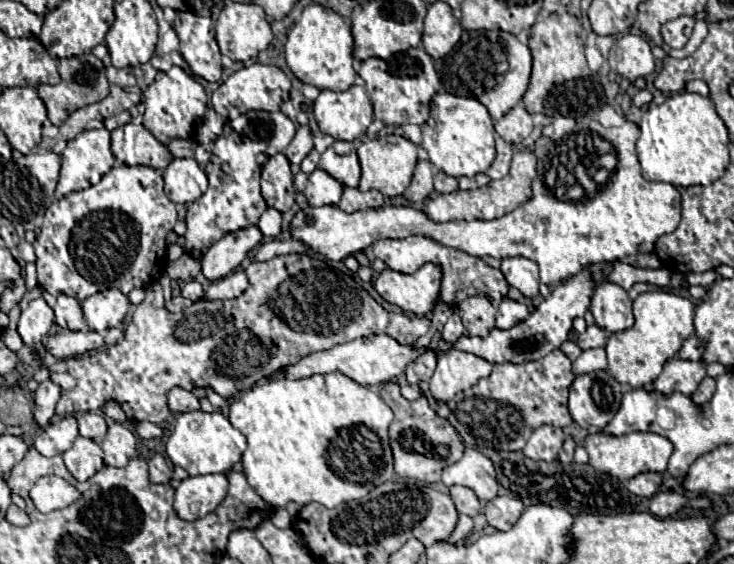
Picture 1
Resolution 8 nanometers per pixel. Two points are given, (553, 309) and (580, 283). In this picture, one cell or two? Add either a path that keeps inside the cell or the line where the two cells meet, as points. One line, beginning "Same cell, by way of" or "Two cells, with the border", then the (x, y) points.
Same cell, by way of (555, 309)

